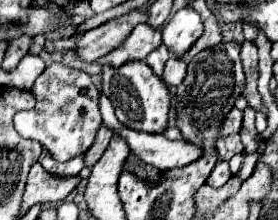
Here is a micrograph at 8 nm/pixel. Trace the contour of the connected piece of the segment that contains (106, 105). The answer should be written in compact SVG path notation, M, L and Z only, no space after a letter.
M104 94L100 96L100 112L102 112L104 126L112 134L120 136L128 144L130 154L138 156L144 164L156 166L160 170L170 170L170 168L196 162L198 156L202 156L202 148L194 146L192 142L186 142L186 140L172 142L162 134L146 134L146 132L136 132L122 126L114 114L112 102Z

